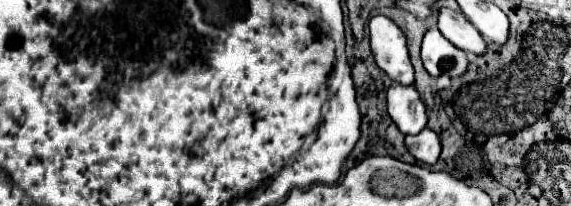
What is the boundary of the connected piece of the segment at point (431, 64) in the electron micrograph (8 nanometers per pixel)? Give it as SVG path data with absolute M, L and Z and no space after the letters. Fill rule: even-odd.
M429 29L421 45L423 67L431 77L447 73L449 77L461 77L469 67L469 57L465 51L451 47L451 43L437 31Z

